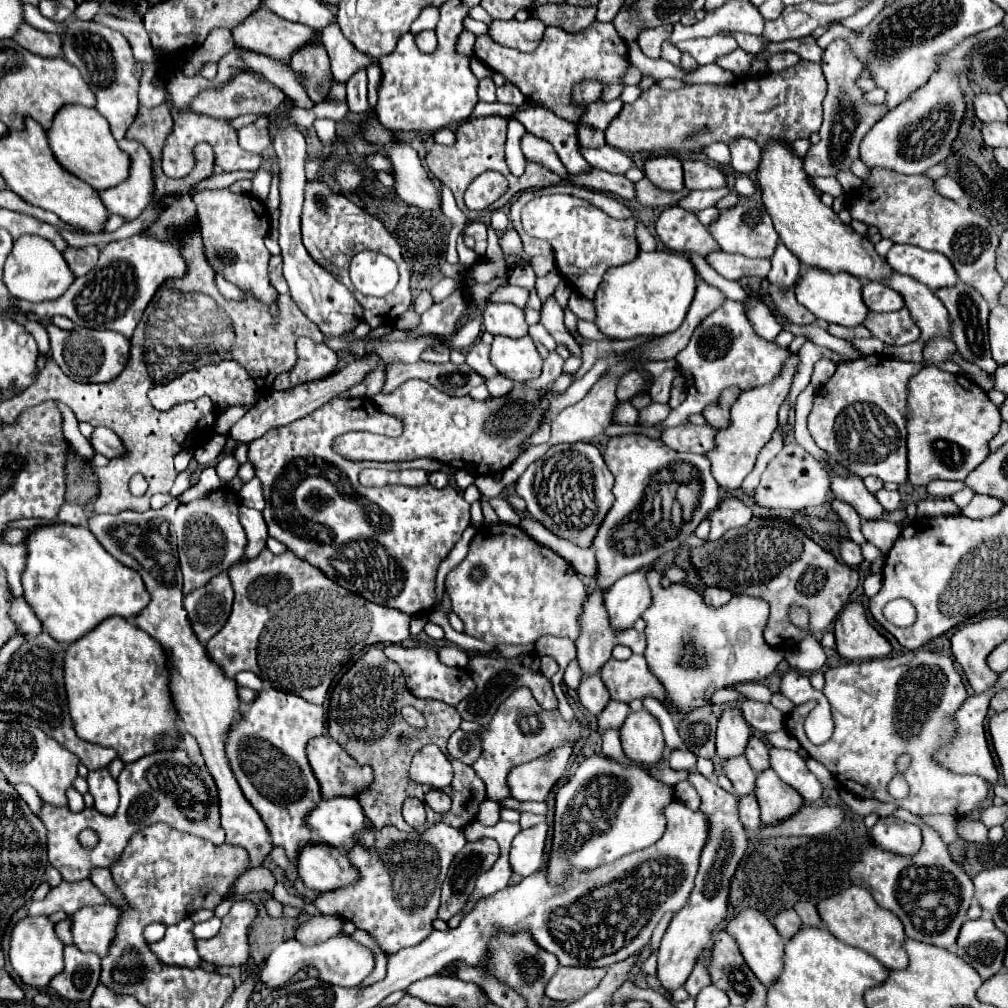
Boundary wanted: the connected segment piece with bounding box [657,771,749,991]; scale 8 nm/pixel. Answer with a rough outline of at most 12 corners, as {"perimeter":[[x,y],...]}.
{"perimeter":[[697,771],[711,833],[687,905],[657,951],[657,979],[685,985],[727,917],[749,845],[739,797]]}

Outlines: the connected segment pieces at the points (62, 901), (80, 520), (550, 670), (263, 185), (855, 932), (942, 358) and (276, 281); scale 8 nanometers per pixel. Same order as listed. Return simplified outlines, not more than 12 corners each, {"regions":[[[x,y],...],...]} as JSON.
{"regions":[[[63,881],[43,901],[29,917],[63,909],[72,915],[87,905],[107,903],[91,881]],[[77,505],[61,507],[57,519],[87,527],[89,517]],[[541,657],[541,673],[553,677],[559,663],[553,657]],[[261,167],[253,177],[251,195],[265,201],[273,171]],[[867,889],[817,905],[839,941],[907,967],[903,923]],[[931,339],[923,349],[923,365],[945,363],[955,355],[955,343]],[[282,256],[269,261],[269,279],[279,293],[289,293]]]}

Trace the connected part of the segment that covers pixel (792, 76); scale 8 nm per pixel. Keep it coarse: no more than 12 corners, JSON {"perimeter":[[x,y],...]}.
{"perimeter":[[821,63],[655,83],[605,131],[629,155],[763,151],[819,131]]}

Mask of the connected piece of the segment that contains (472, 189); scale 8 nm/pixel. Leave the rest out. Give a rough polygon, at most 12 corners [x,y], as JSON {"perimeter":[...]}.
{"perimeter":[[497,171],[481,173],[465,191],[469,209],[487,209],[507,191]]}

